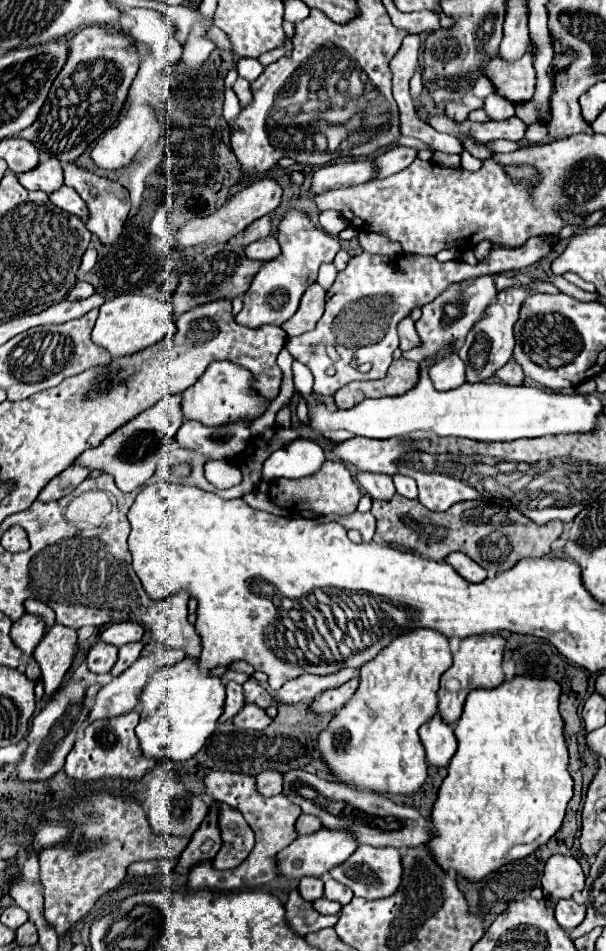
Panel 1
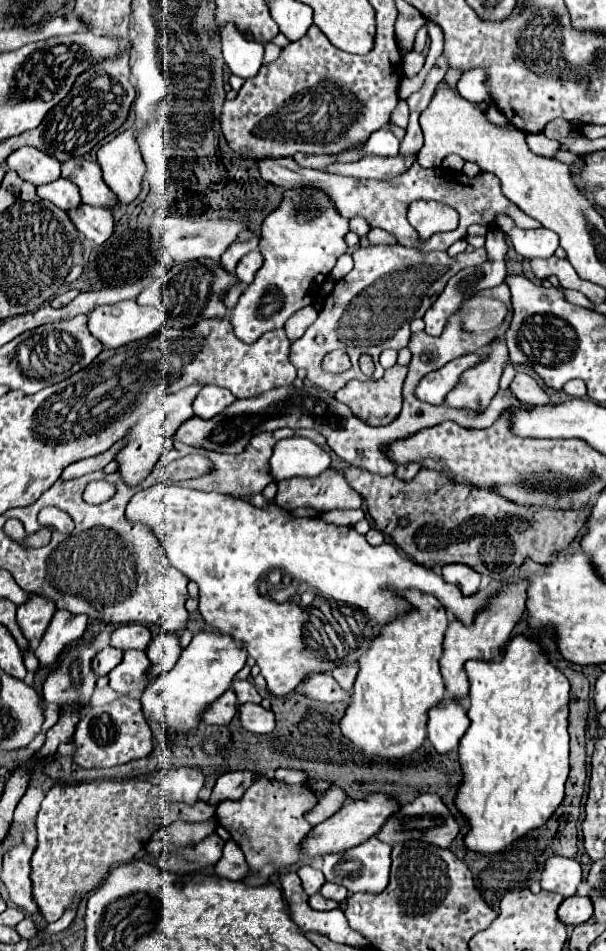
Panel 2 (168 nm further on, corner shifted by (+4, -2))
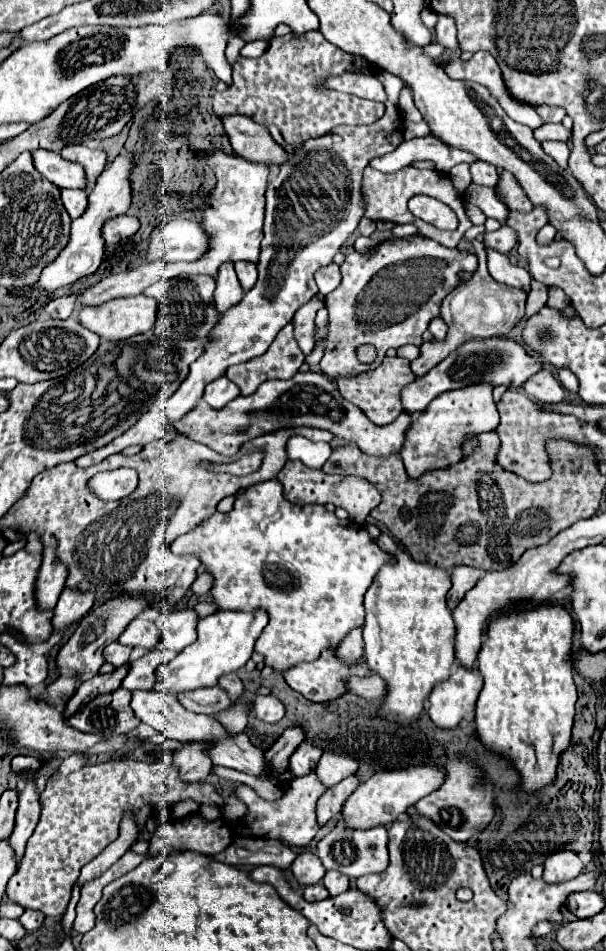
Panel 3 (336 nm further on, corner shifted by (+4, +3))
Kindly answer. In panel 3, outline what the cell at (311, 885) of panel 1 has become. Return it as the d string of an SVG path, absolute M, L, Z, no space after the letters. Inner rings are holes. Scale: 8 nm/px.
M302 852L296 856L294 864L292 864L292 874L298 880L298 884L302 886L310 886L322 880L324 876L324 866L320 862L320 858L312 852Z

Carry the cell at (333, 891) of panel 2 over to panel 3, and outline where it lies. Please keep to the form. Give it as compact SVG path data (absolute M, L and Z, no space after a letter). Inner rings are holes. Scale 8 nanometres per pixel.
M328 870L326 876L322 878L322 884L330 892L330 896L336 896L336 894L342 894L348 890L348 876L334 872L334 870Z

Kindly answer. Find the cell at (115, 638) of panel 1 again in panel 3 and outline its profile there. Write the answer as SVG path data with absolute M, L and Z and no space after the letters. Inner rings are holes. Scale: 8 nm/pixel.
M136 618L128 624L128 628L120 634L118 638L120 644L126 644L126 646L140 646L140 648L146 648L146 650L152 650L158 646L160 642L160 630L154 622L148 622L148 620L142 620L142 618Z

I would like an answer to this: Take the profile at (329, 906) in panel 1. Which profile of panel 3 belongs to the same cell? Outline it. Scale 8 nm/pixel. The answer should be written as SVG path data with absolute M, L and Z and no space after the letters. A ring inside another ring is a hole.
M314 884L314 886L306 886L304 888L304 898L308 900L308 902L316 902L316 900L324 900L324 898L328 898L330 894L328 894L328 890L322 886L322 884Z

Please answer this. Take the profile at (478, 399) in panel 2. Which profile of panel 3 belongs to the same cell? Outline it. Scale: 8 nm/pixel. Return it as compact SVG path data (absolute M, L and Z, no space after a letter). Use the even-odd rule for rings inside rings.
M476 384L460 390L448 390L428 404L428 408L418 416L412 416L412 426L406 434L404 448L400 452L406 472L416 478L426 470L444 468L456 464L462 458L460 444L468 434L490 432L498 424L498 410L492 398L492 384Z

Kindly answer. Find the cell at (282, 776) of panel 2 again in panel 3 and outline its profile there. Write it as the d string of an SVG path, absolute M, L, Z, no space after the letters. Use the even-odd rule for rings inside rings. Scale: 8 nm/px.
M302 742L296 752L290 756L290 772L294 776L306 776L308 772L314 772L318 760L322 756L322 750L308 744L308 742Z

